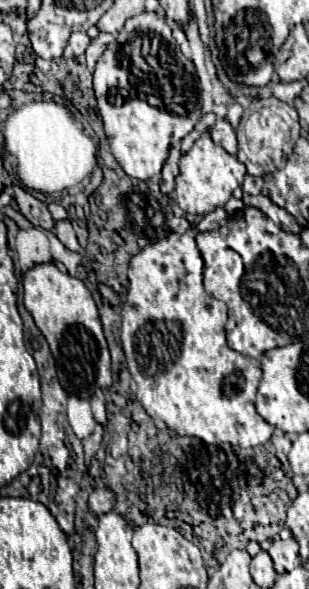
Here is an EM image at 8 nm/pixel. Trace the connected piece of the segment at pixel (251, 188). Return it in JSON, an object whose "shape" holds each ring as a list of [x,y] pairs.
{"shape":[[[246,175],[246,177],[244,177],[244,183],[242,183],[242,189],[244,189],[246,193],[250,193],[250,195],[258,195],[258,193],[262,191],[262,185],[264,185],[264,181],[262,181],[260,177]]]}

